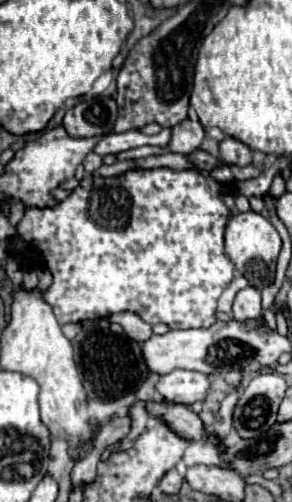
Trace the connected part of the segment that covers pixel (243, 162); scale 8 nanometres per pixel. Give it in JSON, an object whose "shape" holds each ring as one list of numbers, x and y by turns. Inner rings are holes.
{"shape":[[224,137,224,141,220,141,220,157,224,163,228,165,238,165,238,167,246,167,252,163,252,149,248,145,244,145,238,139,232,137]]}

